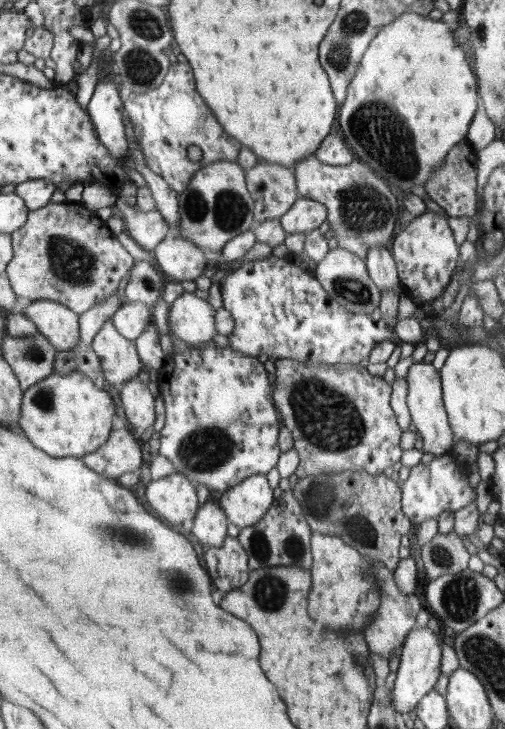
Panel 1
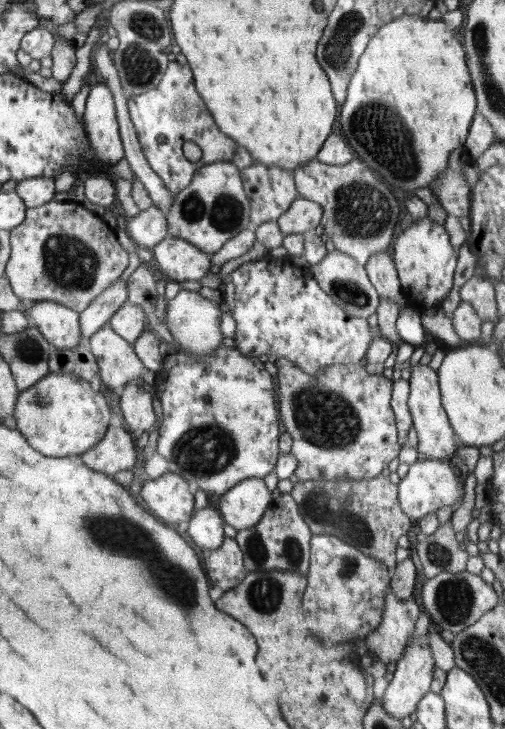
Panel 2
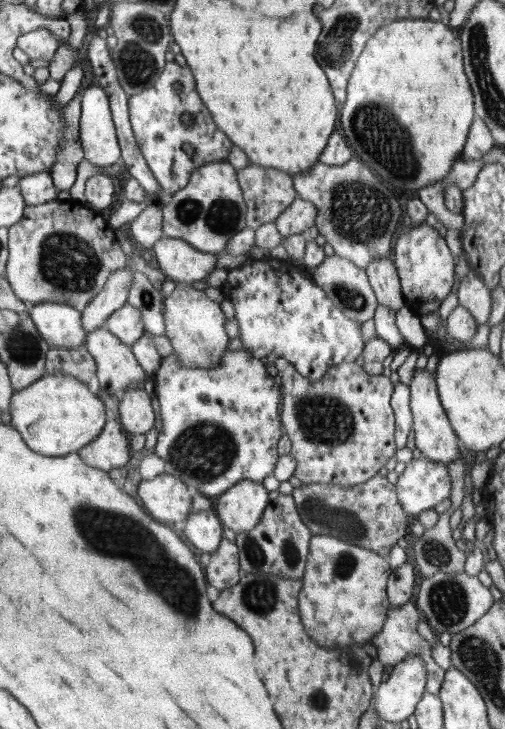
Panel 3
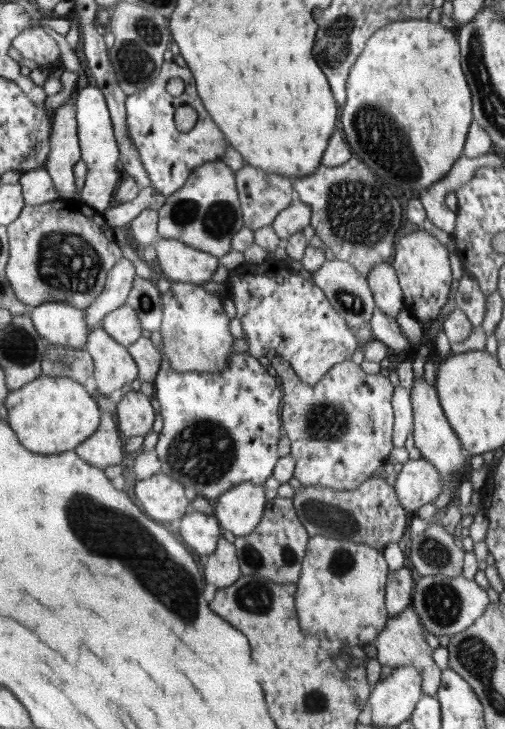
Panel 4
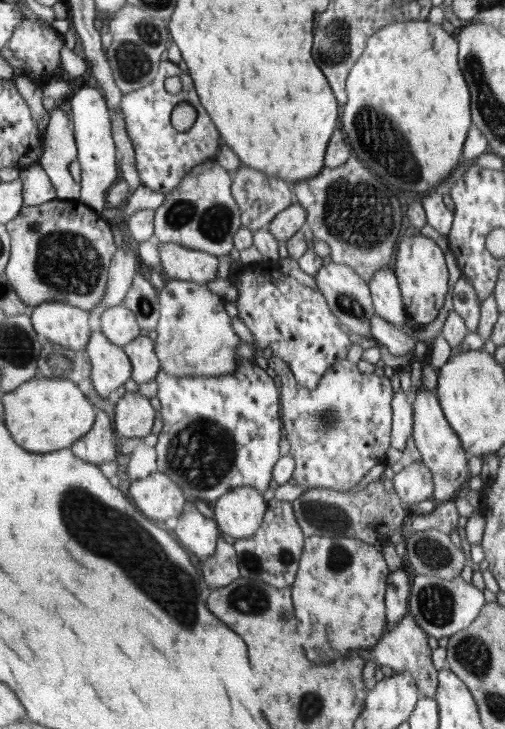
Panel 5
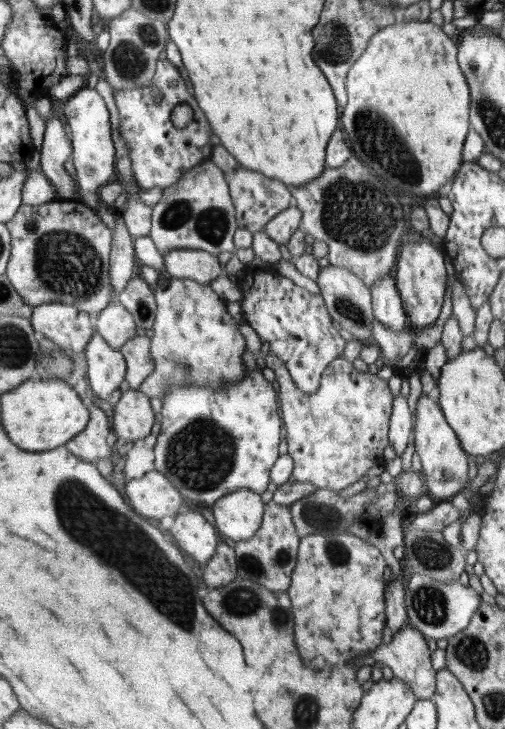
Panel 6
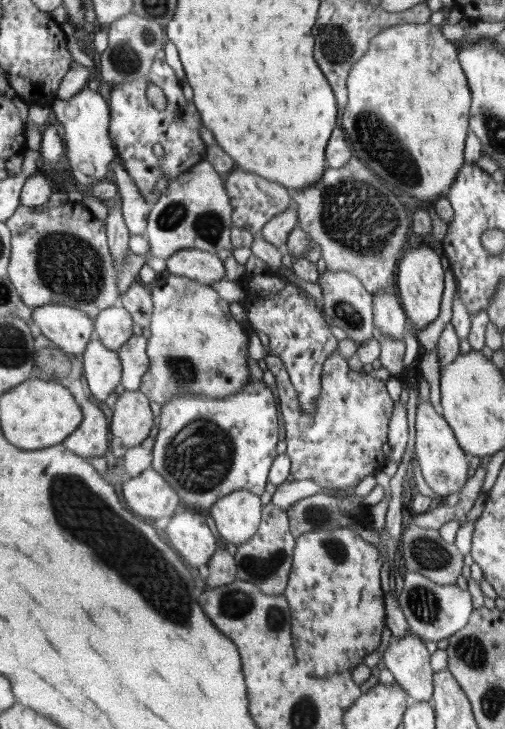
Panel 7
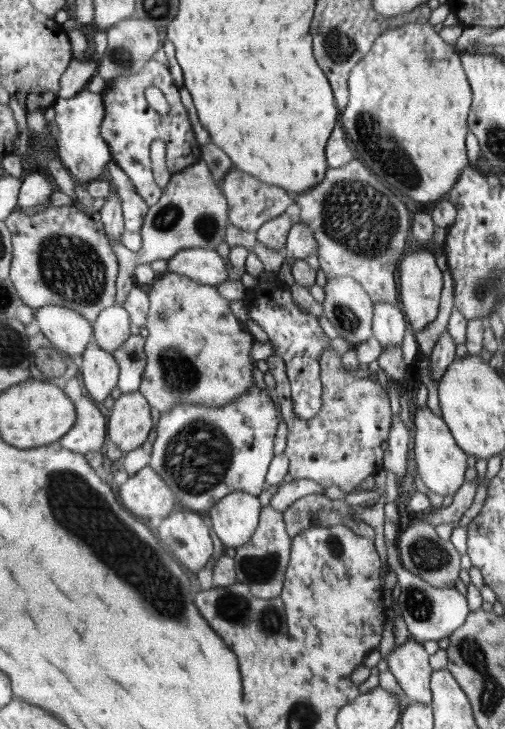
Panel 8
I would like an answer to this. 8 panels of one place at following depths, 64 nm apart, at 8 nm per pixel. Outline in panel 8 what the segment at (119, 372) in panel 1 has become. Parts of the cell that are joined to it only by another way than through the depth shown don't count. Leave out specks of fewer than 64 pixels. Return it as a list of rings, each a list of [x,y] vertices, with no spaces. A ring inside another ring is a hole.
[[[96,341],[84,352],[83,375],[88,392],[100,403],[110,396],[118,382],[118,361],[113,353],[99,347]]]

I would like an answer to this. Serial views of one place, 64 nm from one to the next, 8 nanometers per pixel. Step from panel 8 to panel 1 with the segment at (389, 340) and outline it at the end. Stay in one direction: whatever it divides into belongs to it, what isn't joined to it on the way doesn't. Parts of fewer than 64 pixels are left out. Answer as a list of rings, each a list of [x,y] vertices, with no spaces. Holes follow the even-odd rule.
[[[376,245],[370,248],[365,265],[370,273],[369,277],[375,281],[381,292],[394,291],[398,296],[404,293],[394,257],[386,247]]]

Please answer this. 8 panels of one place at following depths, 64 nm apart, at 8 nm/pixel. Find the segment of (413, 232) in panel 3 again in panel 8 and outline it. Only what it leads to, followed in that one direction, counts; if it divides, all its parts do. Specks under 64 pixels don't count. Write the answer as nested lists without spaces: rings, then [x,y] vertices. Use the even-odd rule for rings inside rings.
[[[416,251],[404,258],[399,266],[400,307],[415,332],[421,331],[438,316],[438,300],[442,292],[442,271],[434,254],[430,251]]]

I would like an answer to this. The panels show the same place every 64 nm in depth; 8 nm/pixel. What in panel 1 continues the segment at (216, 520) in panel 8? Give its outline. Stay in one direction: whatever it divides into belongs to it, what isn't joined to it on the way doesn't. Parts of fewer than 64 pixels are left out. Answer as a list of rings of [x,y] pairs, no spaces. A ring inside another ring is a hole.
[[[264,474],[250,476],[220,496],[220,508],[239,529],[259,522],[272,508],[274,492]]]

